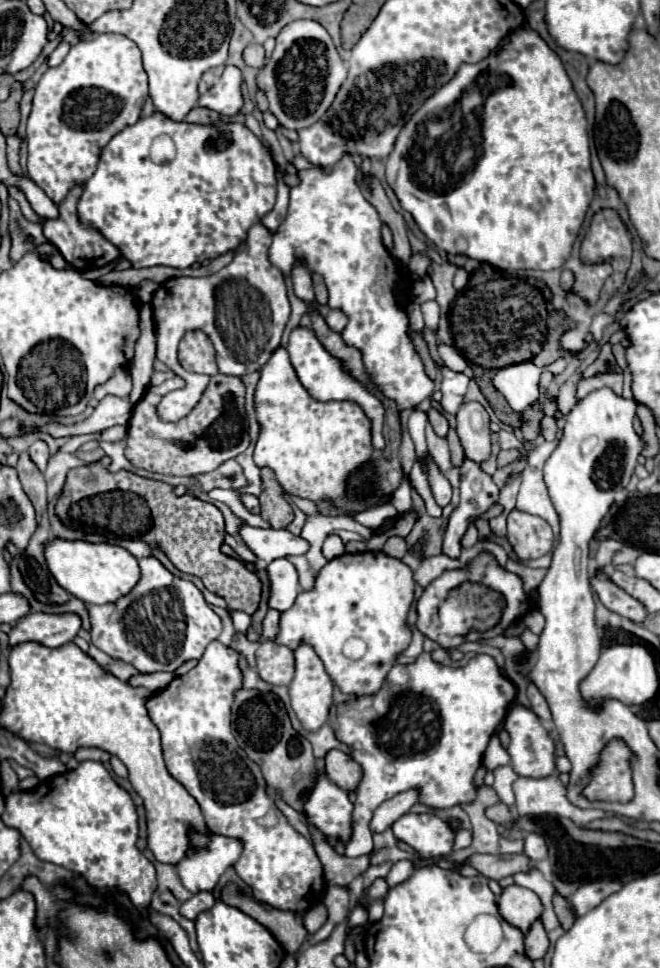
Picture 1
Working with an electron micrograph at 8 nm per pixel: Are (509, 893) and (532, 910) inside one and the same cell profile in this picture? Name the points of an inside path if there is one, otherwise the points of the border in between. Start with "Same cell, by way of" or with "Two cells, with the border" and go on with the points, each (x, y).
Same cell, by way of (515, 911)

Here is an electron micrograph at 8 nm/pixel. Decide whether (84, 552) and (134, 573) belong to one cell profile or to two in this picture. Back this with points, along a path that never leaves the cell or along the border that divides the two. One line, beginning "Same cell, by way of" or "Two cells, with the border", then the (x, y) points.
Same cell, by way of (95, 567)

